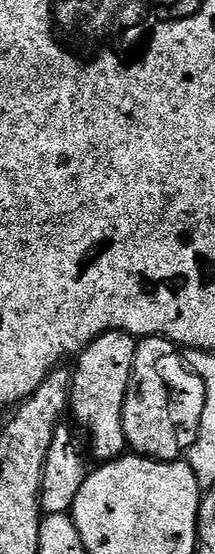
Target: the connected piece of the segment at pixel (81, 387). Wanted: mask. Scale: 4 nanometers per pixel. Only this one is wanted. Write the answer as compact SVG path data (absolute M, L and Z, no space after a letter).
M111 329L98 335L75 358L76 369L72 373L70 417L84 428L87 448L97 462L113 460L125 452L124 404L126 391L132 378L137 338L121 329Z

